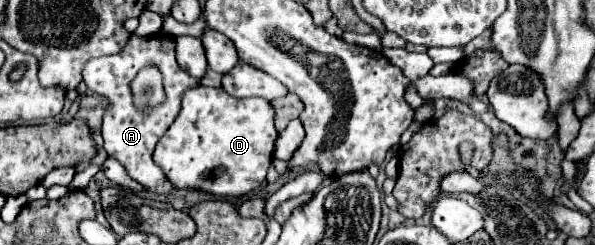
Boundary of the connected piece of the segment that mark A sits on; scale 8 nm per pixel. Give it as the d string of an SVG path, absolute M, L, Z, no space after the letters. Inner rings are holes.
M158 32L152 36L136 36L130 34L130 40L126 46L114 54L114 56L102 56L86 62L82 68L82 78L88 90L104 96L108 104L104 106L102 116L102 138L104 138L104 150L110 158L116 158L128 172L128 176L136 182L140 182L150 192L160 192L164 196L170 196L174 192L172 184L162 174L162 168L152 160L156 142L164 136L164 132L170 128L170 124L176 120L180 112L182 94L190 88L200 86L202 80L186 74L174 56L174 36ZM144 66L156 66L162 72L162 84L164 84L164 102L150 110L138 110L132 100L130 82L136 78L138 70Z

